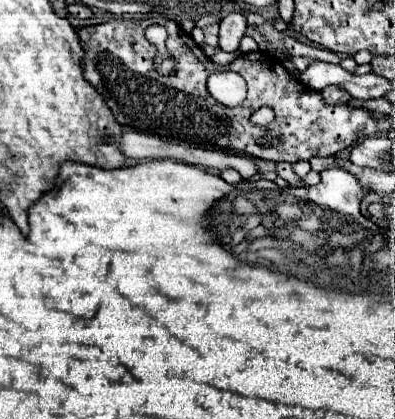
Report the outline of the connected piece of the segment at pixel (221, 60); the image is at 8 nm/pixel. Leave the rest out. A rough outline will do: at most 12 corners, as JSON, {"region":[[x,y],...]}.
{"region":[[241,49],[233,53],[217,51],[211,61],[217,65],[229,65],[233,59],[243,55]]}

